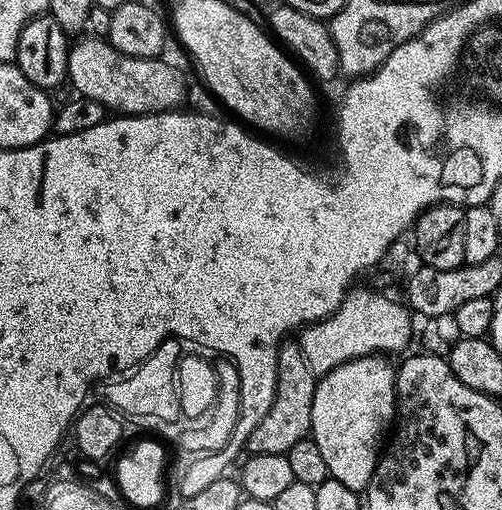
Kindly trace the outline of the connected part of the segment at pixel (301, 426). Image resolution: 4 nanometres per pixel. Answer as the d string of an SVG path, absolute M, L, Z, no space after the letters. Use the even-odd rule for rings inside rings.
M282 344L277 353L277 398L269 414L259 423L251 436L251 445L257 453L288 454L294 445L302 444L301 437L310 432L313 424L313 400L318 378L305 362L304 355L296 344Z

